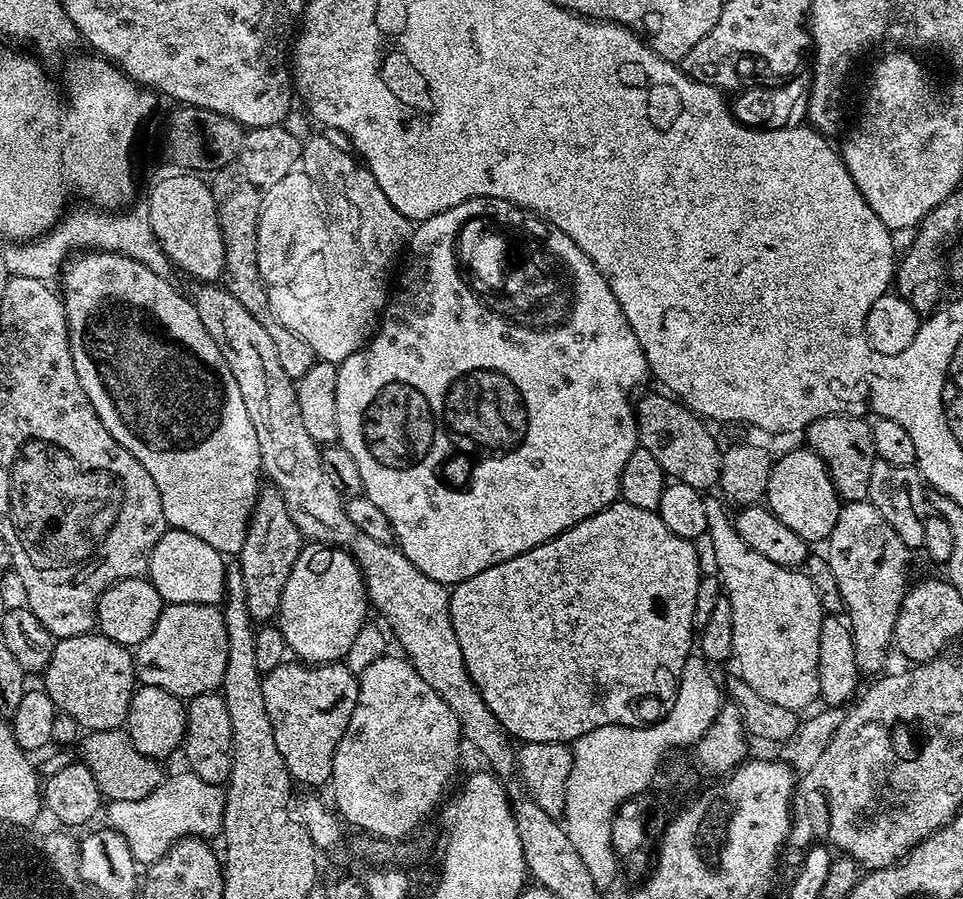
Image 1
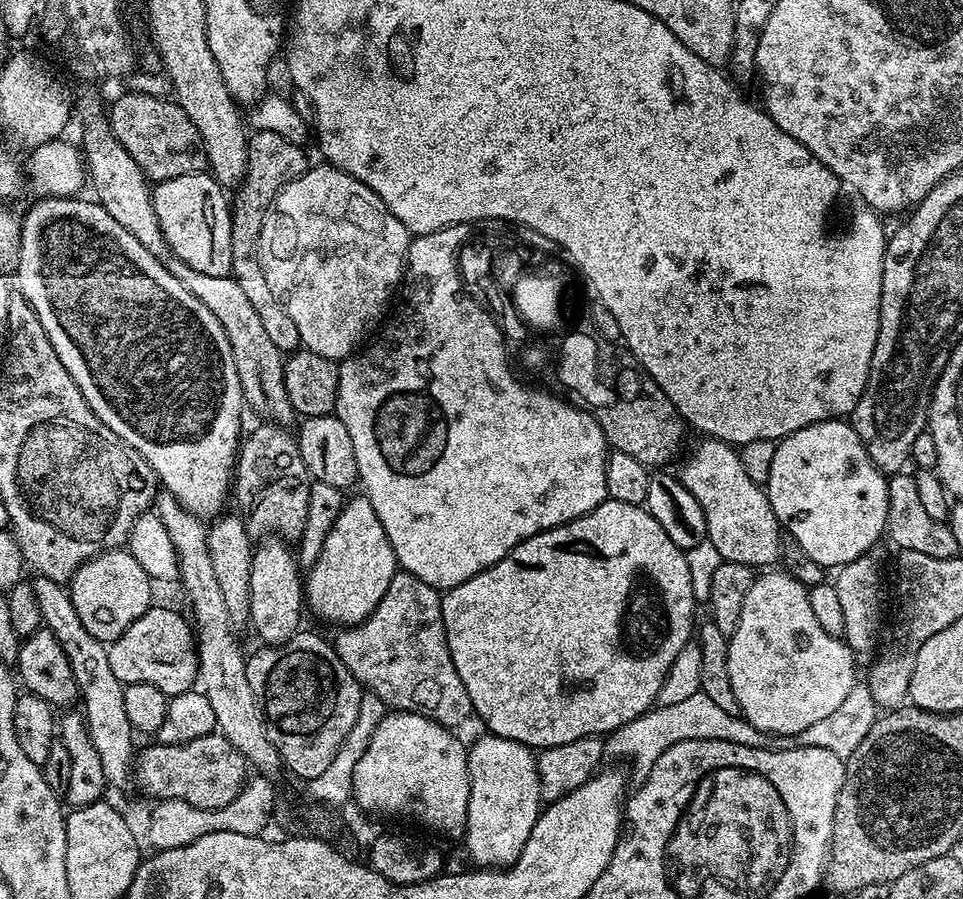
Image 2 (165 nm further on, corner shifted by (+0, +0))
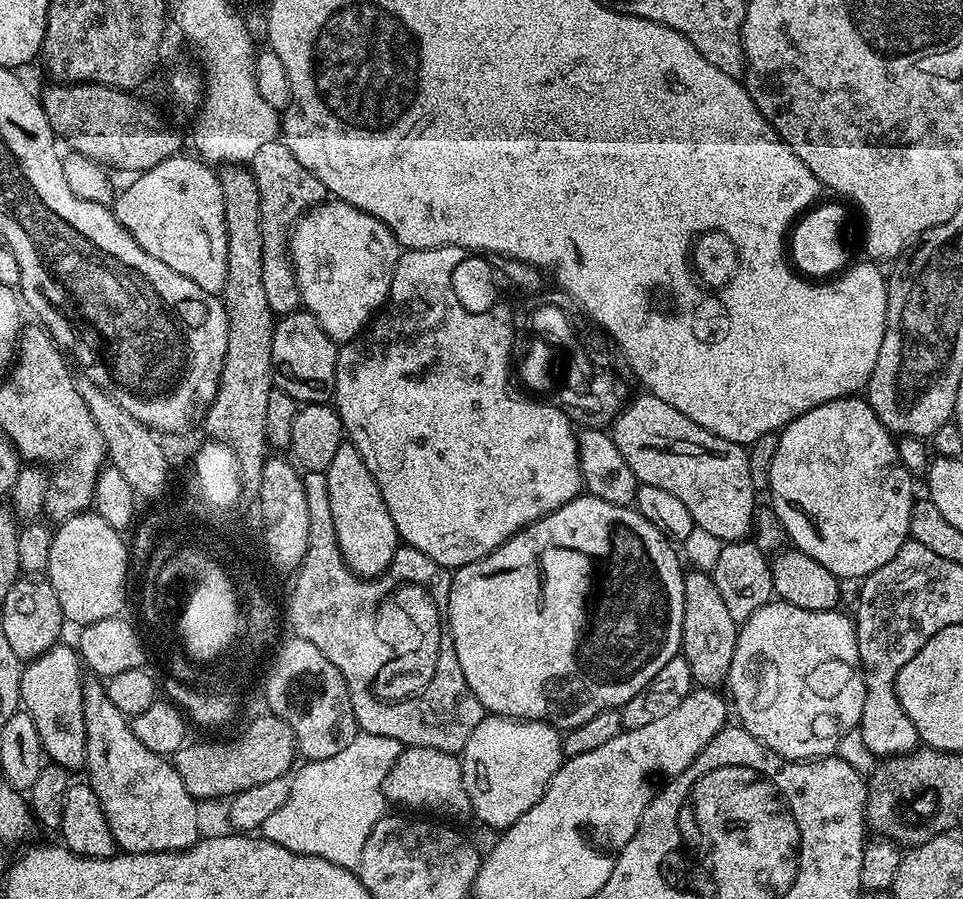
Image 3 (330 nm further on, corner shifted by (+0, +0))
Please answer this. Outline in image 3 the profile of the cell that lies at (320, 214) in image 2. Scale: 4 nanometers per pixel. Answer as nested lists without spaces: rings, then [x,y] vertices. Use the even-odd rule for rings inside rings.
[[[335,198],[309,208],[292,226],[290,255],[300,287],[300,303],[326,330],[337,345],[356,339],[366,325],[387,305],[394,270],[402,249],[394,234],[382,221]]]

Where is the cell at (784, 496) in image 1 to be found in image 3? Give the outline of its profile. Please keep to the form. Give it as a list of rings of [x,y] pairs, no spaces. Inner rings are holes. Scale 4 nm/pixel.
[[[859,395],[843,396],[834,402],[814,406],[814,410],[789,422],[779,437],[767,491],[772,492],[770,507],[778,514],[789,541],[845,581],[855,576],[866,577],[886,566],[909,539],[914,476],[899,460],[897,441],[888,428],[882,426],[867,399]]]

